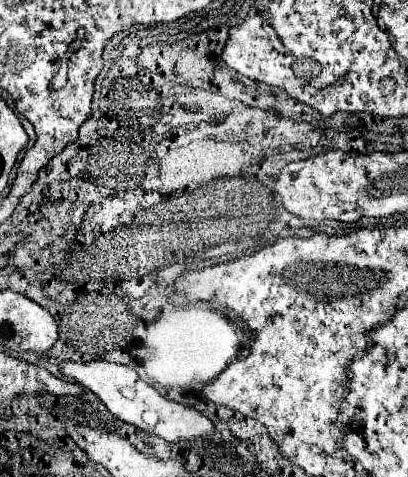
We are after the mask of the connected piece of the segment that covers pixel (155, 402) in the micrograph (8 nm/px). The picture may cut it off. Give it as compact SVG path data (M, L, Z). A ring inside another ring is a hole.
M61 361L59 371L65 377L75 379L79 385L91 389L117 419L131 423L143 431L155 433L171 443L177 443L181 439L193 439L193 437L213 431L213 423L205 415L201 415L197 409L189 409L181 403L161 397L151 385L139 379L137 371L133 371L127 365L109 363L109 361L89 361L89 363Z

